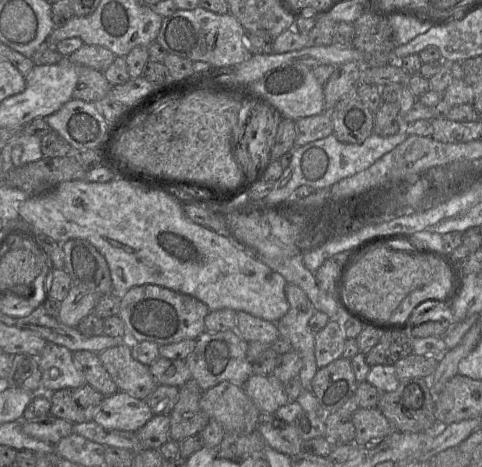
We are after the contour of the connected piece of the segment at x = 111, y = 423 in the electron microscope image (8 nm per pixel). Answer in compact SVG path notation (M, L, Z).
M118 391L104 398L93 417L93 422L109 430L137 432L153 416L145 400Z

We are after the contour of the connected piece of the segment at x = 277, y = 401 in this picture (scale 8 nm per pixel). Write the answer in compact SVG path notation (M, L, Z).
M252 374L243 388L262 414L275 414L280 407L290 402L284 384L272 375Z

